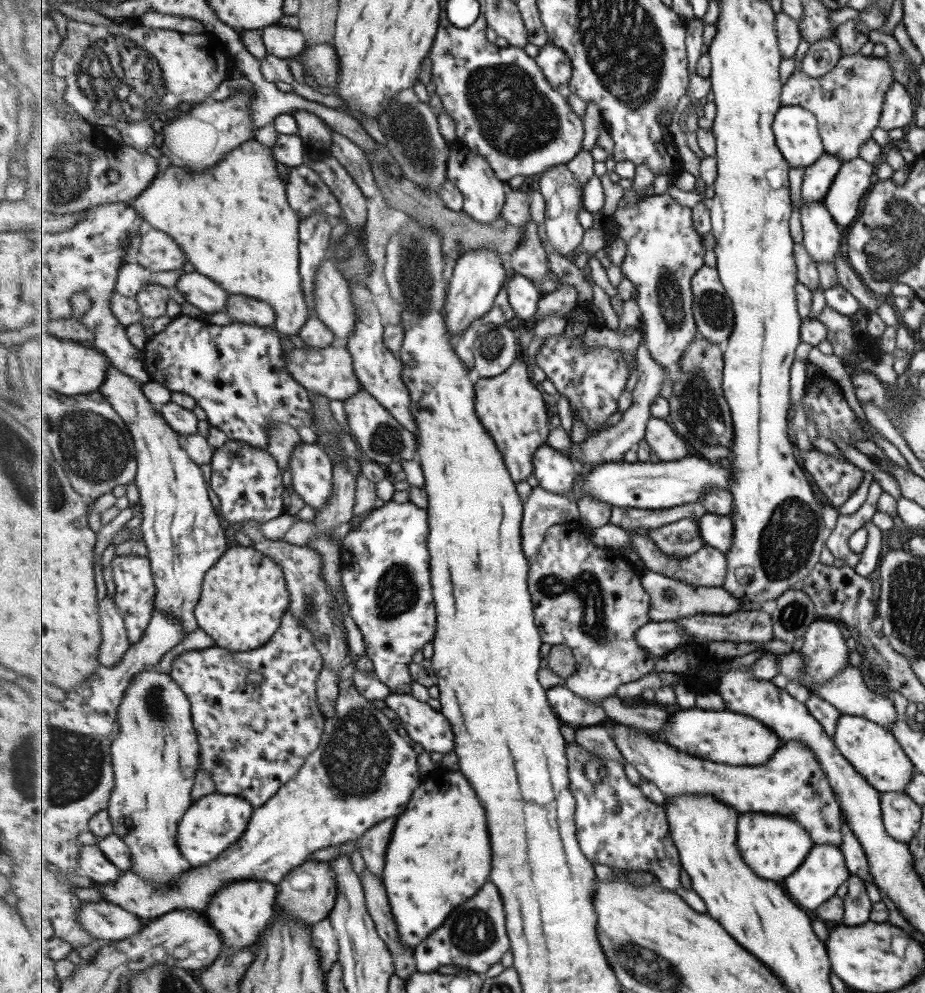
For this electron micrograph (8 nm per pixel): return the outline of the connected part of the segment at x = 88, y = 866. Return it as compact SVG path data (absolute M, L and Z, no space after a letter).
M98 844L85 845L82 848L79 864L84 879L104 885L116 883L124 873L105 856Z

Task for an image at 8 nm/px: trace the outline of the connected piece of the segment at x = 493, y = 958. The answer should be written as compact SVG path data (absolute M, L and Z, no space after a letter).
M489 880L479 896L461 904L441 928L419 944L415 958L418 972L435 973L441 966L455 966L475 973L486 973L493 964L501 962L507 950L511 950L511 940L504 900L498 886Z

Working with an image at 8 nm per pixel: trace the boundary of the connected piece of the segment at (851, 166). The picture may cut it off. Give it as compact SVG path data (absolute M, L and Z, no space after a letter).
M858 156L844 162L834 176L833 186L827 191L822 203L840 227L846 228L856 219L859 200L871 187L871 174L873 165Z

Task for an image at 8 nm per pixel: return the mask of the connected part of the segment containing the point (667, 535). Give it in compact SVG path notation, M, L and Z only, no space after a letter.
M683 519L671 524L648 529L646 534L667 554L691 556L702 550L700 524L693 519Z

